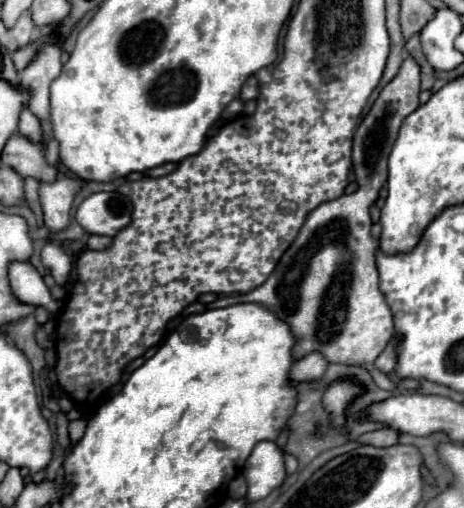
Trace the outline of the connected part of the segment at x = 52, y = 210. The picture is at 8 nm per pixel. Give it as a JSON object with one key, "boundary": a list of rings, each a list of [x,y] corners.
{"boundary":[[[59,173],[55,183],[41,183],[39,199],[45,213],[45,225],[51,231],[61,231],[69,225],[69,209],[81,185],[81,181],[65,177],[63,173]]]}

